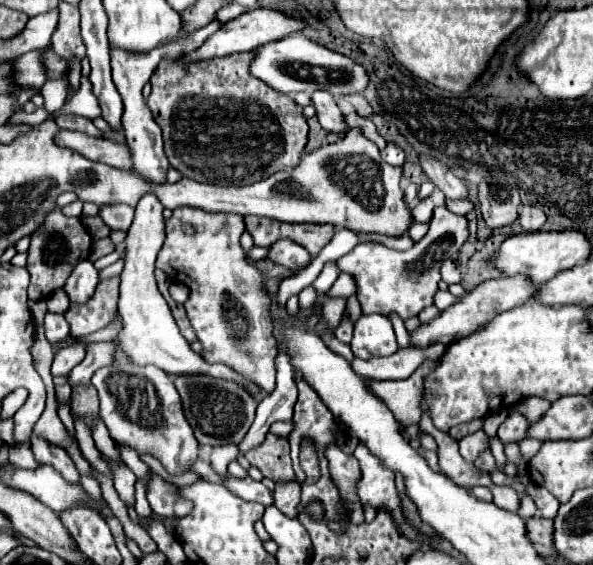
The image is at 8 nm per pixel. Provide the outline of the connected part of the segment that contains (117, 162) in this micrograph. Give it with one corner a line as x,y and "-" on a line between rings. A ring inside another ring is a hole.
61,131
55,141
61,147
67,147
71,151
77,151
79,155
91,159
91,161
107,163
115,169
133,171
133,159
131,149
127,145
119,145
107,138
89,137
79,131

